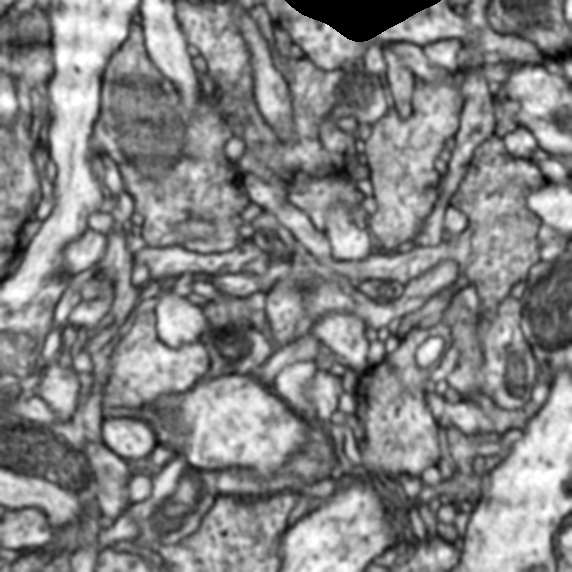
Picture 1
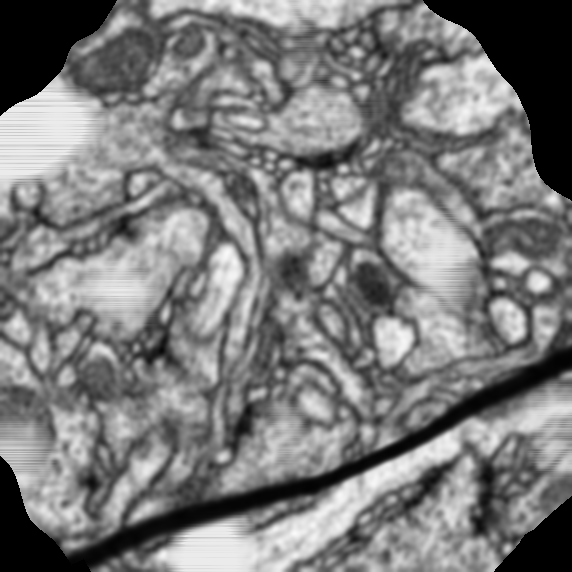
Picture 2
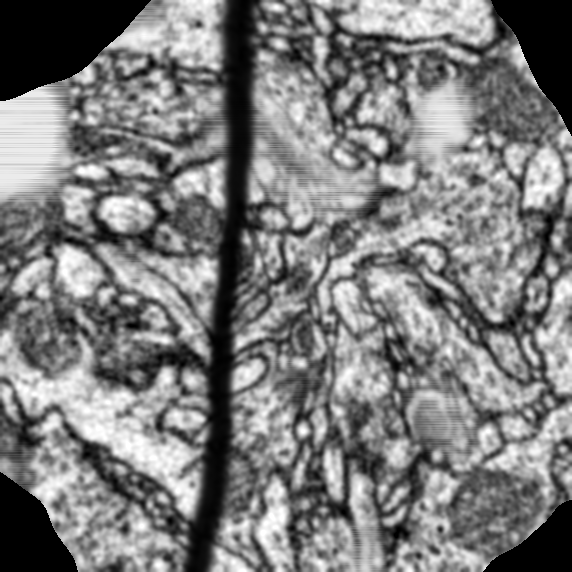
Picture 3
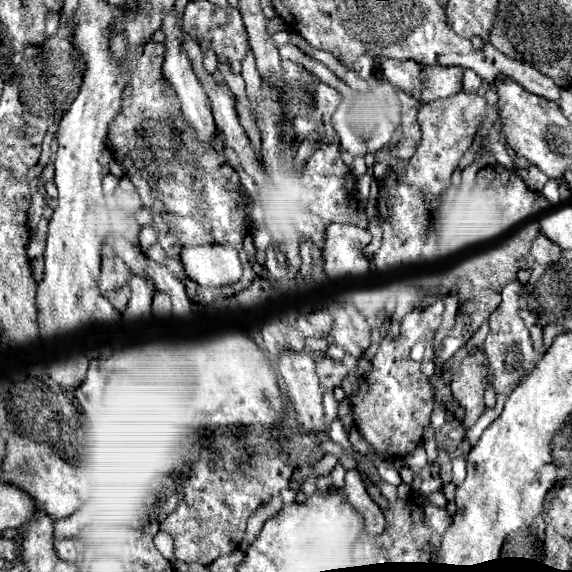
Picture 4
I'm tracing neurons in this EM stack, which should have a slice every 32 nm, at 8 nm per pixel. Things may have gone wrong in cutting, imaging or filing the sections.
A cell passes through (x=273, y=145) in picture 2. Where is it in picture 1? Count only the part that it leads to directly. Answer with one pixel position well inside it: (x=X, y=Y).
(x=402, y=431)

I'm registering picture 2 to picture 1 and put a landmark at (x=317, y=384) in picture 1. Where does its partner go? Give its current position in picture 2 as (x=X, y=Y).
(x=347, y=198)

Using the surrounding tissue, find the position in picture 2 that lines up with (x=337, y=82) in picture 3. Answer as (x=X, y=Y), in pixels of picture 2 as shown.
(x=284, y=79)

